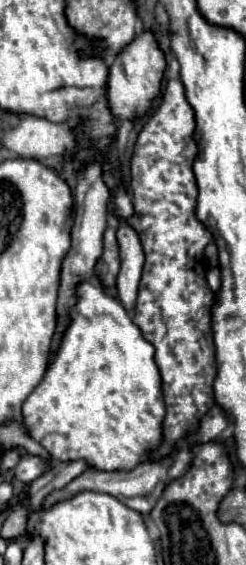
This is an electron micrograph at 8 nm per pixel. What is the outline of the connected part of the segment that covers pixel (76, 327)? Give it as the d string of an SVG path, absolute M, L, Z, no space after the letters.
M90 281L78 283L76 305L70 307L70 323L60 339L54 361L50 361L38 387L26 397L22 413L30 437L42 443L52 459L58 461L86 459L90 467L102 471L128 471L148 459L148 453L160 445L164 399L160 371L154 363L154 347L146 343L122 303L102 287L96 287Z

